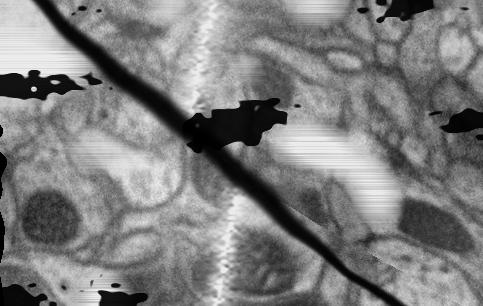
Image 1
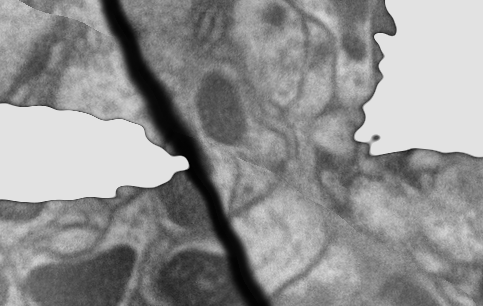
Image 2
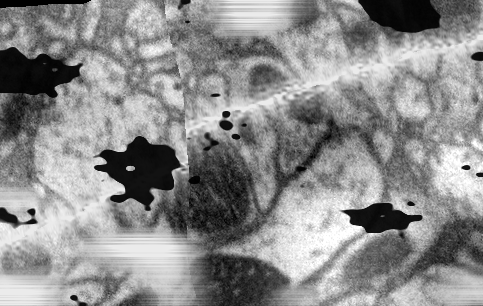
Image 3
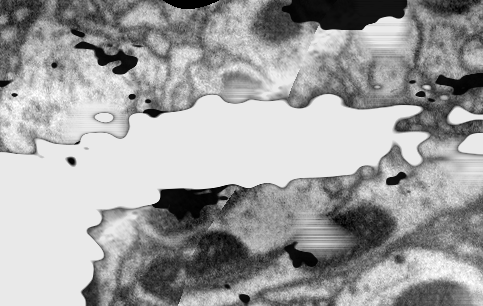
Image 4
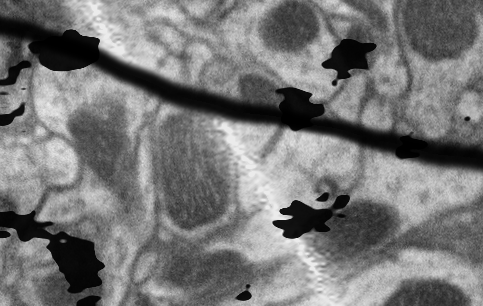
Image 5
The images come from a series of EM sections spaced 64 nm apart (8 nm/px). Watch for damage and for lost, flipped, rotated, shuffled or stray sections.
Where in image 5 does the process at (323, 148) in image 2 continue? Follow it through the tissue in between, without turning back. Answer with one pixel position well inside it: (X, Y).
(377, 117)

